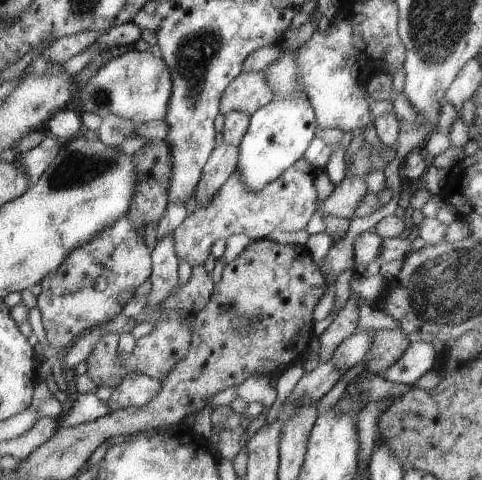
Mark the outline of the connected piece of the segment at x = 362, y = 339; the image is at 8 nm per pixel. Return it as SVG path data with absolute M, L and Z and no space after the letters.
M368 329L360 334L353 333L336 348L330 360L338 369L349 370L358 362L365 359L366 351L370 348L374 329Z

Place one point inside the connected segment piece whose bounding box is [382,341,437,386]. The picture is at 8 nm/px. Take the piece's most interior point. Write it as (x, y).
(418, 358)

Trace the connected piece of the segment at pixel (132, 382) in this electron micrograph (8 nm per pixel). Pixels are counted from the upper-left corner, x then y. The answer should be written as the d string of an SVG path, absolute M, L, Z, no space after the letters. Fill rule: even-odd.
M130 373L113 388L106 404L111 412L145 405L157 392L161 381L148 375Z

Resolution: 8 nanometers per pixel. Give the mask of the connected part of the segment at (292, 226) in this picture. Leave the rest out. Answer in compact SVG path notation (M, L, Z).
M304 158L298 159L276 180L267 184L260 192L253 193L243 185L237 170L234 171L210 204L204 208L197 206L171 234L175 255L180 261L186 261L191 268L204 266L212 244L220 238L227 239L229 236L244 233L257 241L267 239L268 234L274 230L292 232L306 229L306 224L318 208L314 187L315 172L316 169L310 168Z

